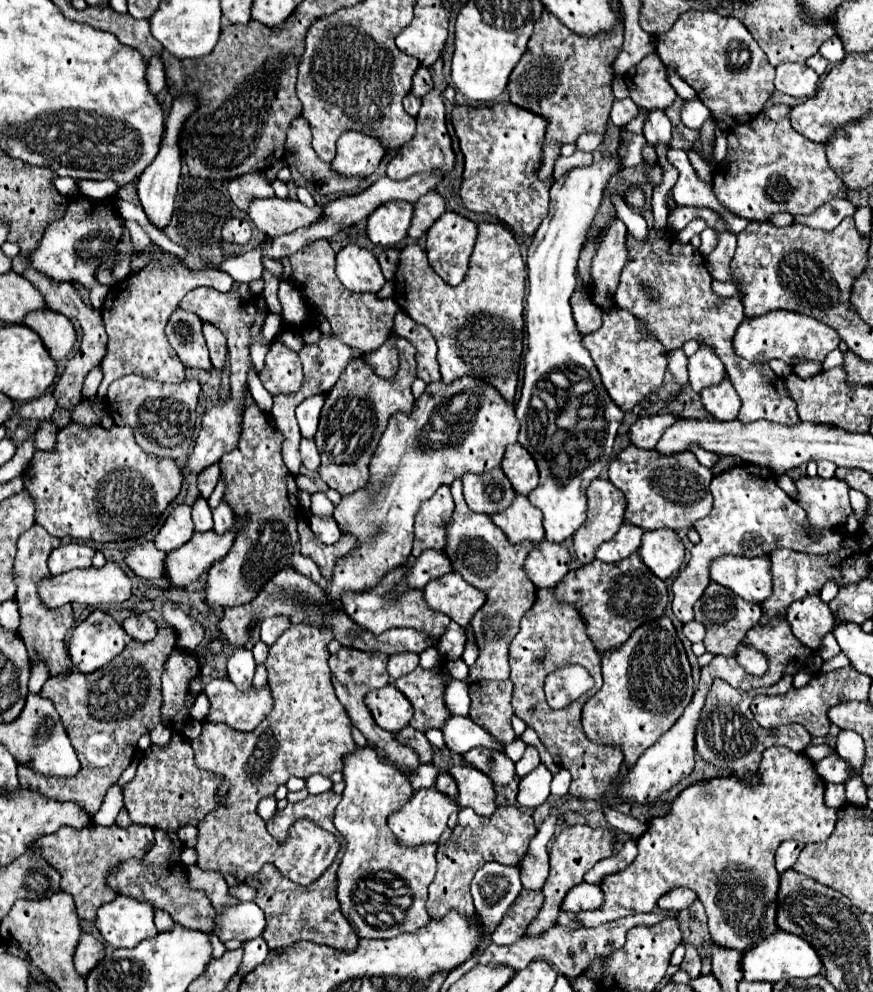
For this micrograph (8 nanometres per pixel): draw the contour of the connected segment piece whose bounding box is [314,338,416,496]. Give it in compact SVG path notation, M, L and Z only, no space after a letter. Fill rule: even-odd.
M398 338L398 352L400 370L392 380L378 378L364 360L354 358L342 372L336 386L326 394L326 402L320 412L320 426L314 438L322 456L318 474L330 488L340 492L342 496L348 496L368 484L368 464L380 436L388 426L388 418L396 412L410 412L414 406L410 386L416 378L416 348L408 340Z

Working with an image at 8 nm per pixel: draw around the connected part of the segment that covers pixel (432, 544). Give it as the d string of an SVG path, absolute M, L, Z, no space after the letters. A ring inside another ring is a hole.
M438 488L436 496L426 500L414 522L414 548L412 556L418 558L424 550L444 550L446 546L446 524L454 512L454 500L450 488Z

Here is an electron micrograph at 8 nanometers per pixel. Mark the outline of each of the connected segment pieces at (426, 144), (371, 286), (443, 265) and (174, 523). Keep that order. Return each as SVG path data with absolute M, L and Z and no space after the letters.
M432 88L424 98L422 98L422 108L416 116L418 122L418 134L416 138L406 144L402 150L398 150L398 154L392 156L392 160L388 162L388 176L392 180L406 180L408 176L416 174L416 172L448 172L454 168L454 152L450 146L450 136L446 130L446 118L444 118L444 102L442 102L442 92L438 88Z
M348 244L336 254L336 276L352 292L378 292L386 284L376 256L358 244Z
M444 212L426 232L426 254L428 262L432 264L432 270L450 286L458 286L466 272L468 272L468 260L476 242L476 224L456 212Z
M176 506L166 518L162 530L156 534L154 544L162 552L172 552L186 544L194 534L194 524L190 518L190 506Z

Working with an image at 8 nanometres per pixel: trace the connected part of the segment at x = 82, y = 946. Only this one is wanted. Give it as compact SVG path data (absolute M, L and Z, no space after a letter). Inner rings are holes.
M82 934L74 954L76 972L80 976L88 976L88 972L92 972L92 968L96 968L102 958L104 958L104 944L96 940L92 934Z

